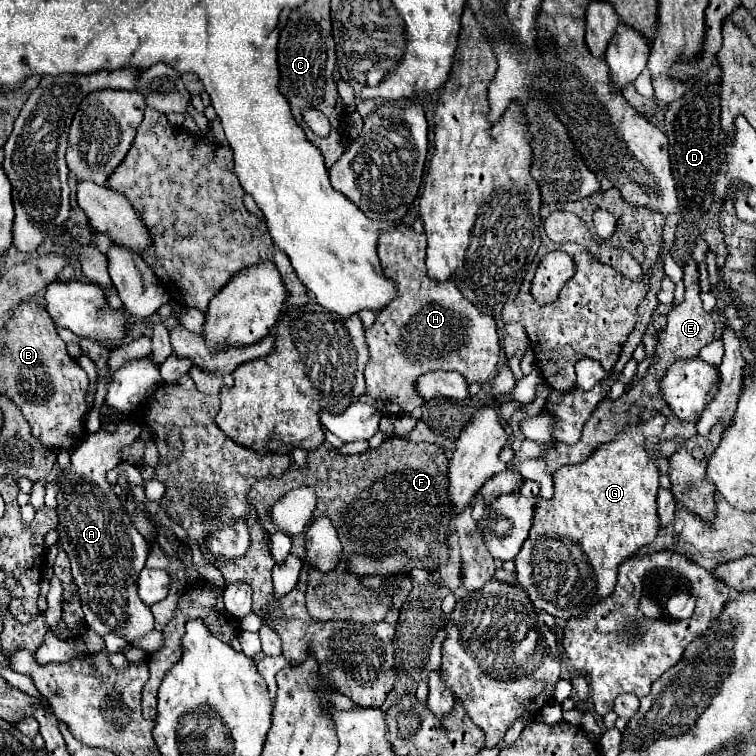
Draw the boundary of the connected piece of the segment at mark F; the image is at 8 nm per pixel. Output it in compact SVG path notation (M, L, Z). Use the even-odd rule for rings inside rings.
M387 438L379 448L369 448L363 454L343 456L329 442L323 442L317 450L307 456L307 466L297 468L295 464L279 478L257 480L249 494L249 510L255 512L259 524L270 534L277 532L277 526L269 518L271 504L287 492L287 488L315 484L317 508L313 518L327 516L343 544L343 560L353 556L381 558L391 552L405 552L409 565L393 577L385 577L385 585L398 587L399 575L408 575L414 568L429 572L447 564L449 546L447 530L453 518L453 504L447 492L447 468L449 460L445 450L429 442L411 442L409 438Z

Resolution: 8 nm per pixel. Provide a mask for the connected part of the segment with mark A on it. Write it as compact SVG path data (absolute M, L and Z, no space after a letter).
M121 422L115 432L109 430L97 430L81 438L77 446L71 448L71 464L65 472L57 476L57 532L59 532L59 546L67 552L71 560L71 572L79 588L81 596L81 608L85 614L87 629L93 630L100 636L109 632L115 632L119 636L125 636L129 642L137 636L143 636L153 630L153 614L151 608L141 602L137 596L137 574L145 566L149 542L133 528L131 518L127 516L125 506L121 504L121 498L113 492L113 486L105 480L105 474L115 468L121 458L119 450L123 446L131 446L141 434L139 424L135 422Z

